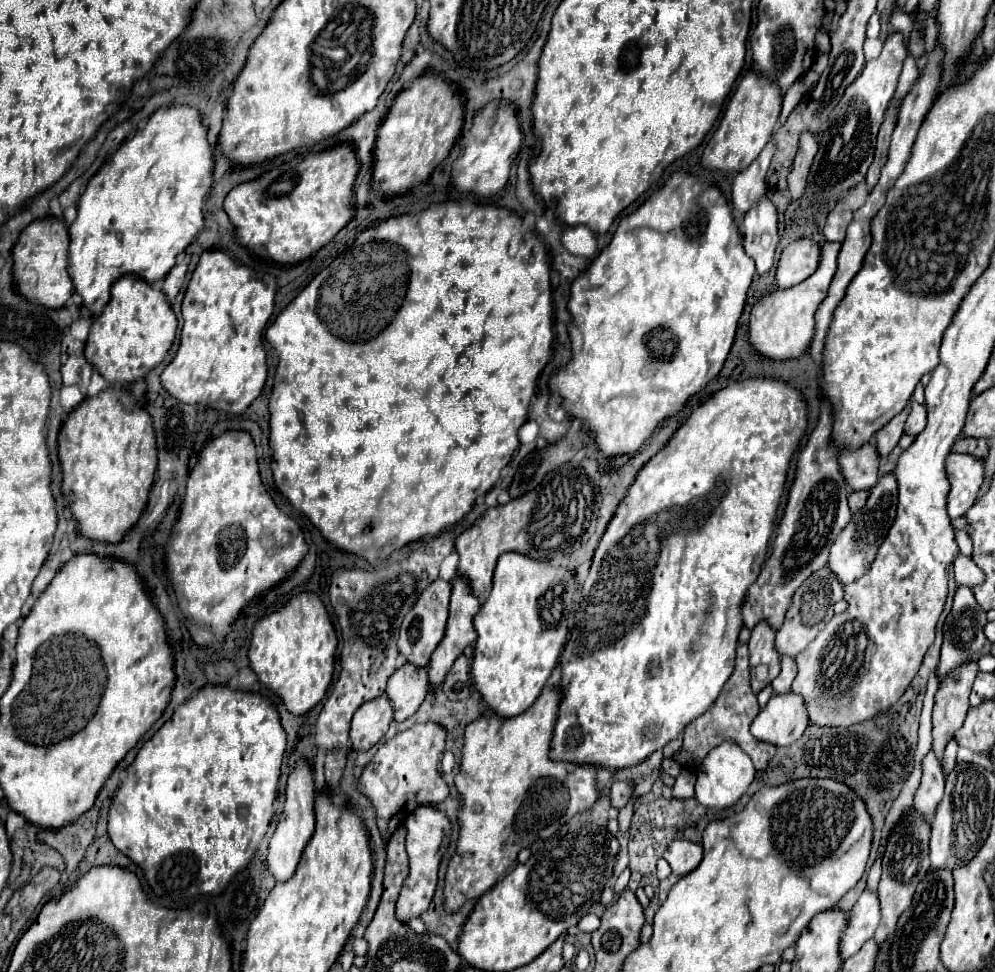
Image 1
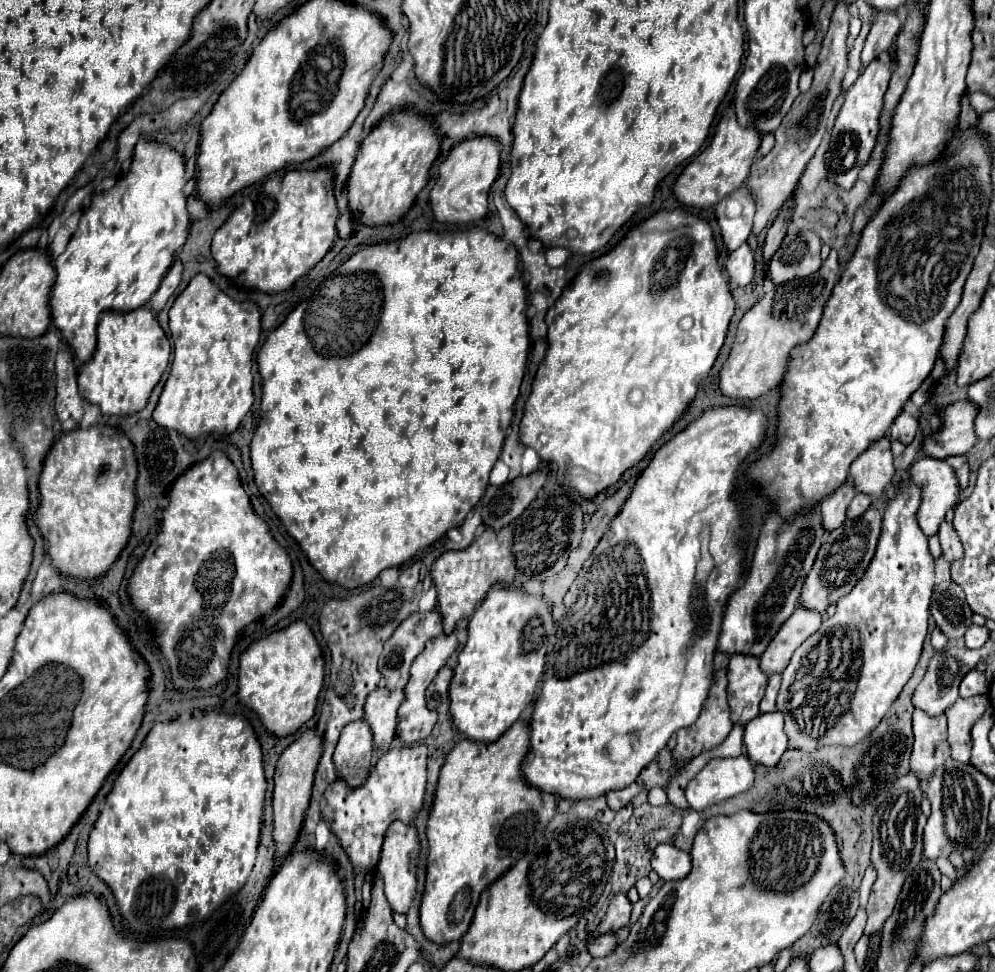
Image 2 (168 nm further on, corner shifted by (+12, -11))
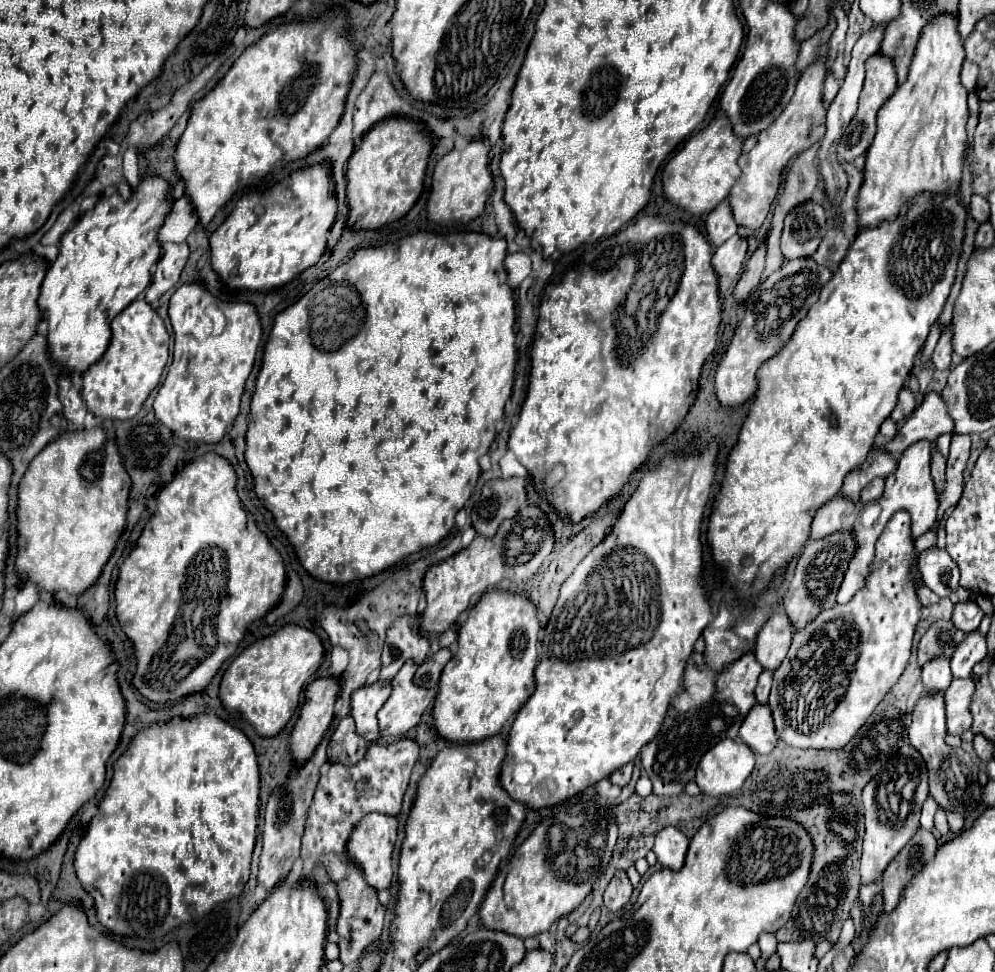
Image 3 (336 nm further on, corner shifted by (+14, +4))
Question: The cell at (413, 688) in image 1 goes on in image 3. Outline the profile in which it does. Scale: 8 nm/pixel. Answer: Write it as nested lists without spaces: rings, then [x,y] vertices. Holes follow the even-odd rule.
[[[376,681],[374,685],[364,685],[354,693],[350,701],[350,715],[356,721],[356,731],[360,737],[364,737],[368,743],[378,739],[378,721],[376,713],[386,703],[386,699],[392,693],[392,683]]]

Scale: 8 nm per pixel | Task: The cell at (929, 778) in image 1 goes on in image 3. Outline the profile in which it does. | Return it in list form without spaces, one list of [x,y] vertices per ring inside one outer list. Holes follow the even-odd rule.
[[[940,655],[940,657],[926,661],[922,667],[922,681],[924,681],[926,691],[938,691],[938,689],[944,691],[952,681],[950,657]]]

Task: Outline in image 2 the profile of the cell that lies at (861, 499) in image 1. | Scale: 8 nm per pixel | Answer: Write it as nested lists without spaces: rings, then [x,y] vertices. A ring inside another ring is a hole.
[[[858,492],[858,494],[854,496],[854,500],[850,502],[850,506],[848,506],[848,518],[858,518],[858,516],[862,516],[862,514],[870,508],[870,504],[872,504],[872,498],[870,498],[868,494]]]

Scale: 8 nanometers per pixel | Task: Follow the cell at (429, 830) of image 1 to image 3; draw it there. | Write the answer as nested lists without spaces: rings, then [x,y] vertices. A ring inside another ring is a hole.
[[[370,813],[354,827],[352,835],[346,841],[348,861],[352,861],[354,865],[362,869],[366,883],[374,887],[376,891],[388,889],[392,883],[392,849],[396,843],[396,833],[398,833],[396,817],[386,817],[382,813]]]

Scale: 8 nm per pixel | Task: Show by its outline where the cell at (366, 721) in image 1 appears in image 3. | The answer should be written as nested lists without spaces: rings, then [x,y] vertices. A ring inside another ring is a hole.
[[[348,715],[338,723],[336,731],[332,733],[328,745],[328,761],[350,767],[366,755],[366,749],[368,749],[368,741],[356,733],[354,719]]]

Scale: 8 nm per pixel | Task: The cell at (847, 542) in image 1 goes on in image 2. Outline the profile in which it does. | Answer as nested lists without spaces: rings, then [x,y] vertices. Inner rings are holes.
[[[870,506],[860,518],[846,520],[838,530],[832,530],[818,552],[818,558],[810,570],[810,574],[804,580],[802,598],[800,604],[806,608],[816,608],[818,612],[824,612],[830,604],[836,604],[836,600],[844,594],[848,594],[854,584],[864,576],[880,538],[880,526],[882,526],[882,510],[878,506]]]

